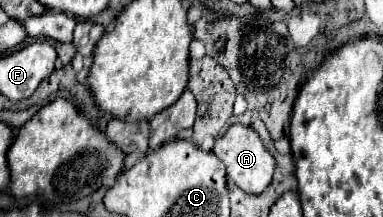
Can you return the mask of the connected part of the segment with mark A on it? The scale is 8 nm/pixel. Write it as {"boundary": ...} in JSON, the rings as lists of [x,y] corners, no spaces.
{"boundary":[[[232,125],[226,135],[222,135],[214,149],[216,157],[226,165],[226,175],[230,181],[234,181],[242,191],[246,193],[260,193],[268,187],[268,183],[272,181],[272,173],[274,173],[274,157],[268,153],[268,149],[262,145],[258,133],[252,127],[246,125]]]}

